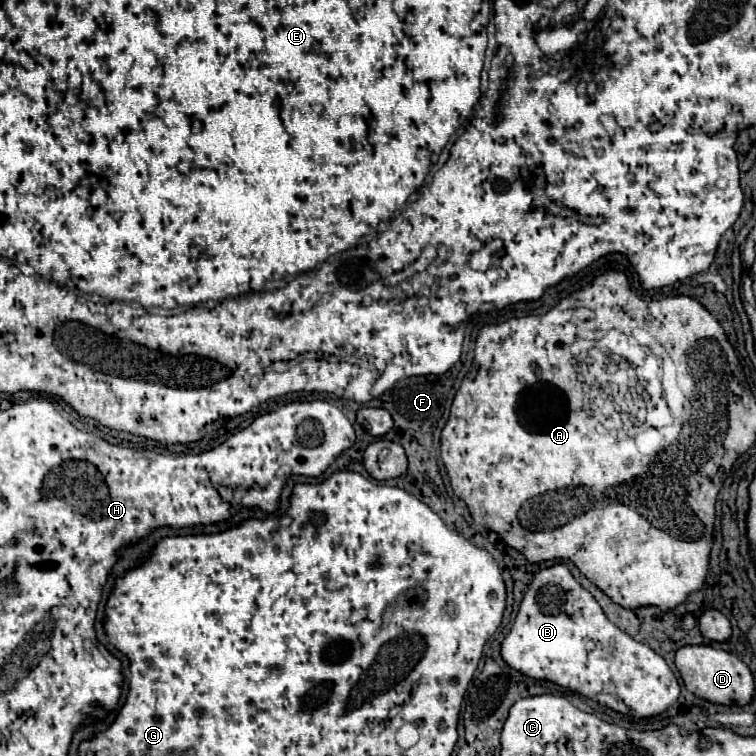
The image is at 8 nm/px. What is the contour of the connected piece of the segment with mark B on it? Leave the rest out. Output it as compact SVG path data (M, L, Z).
M562 563L536 573L500 653L508 667L530 679L552 681L634 719L660 715L680 695L668 663L610 623L596 599Z

